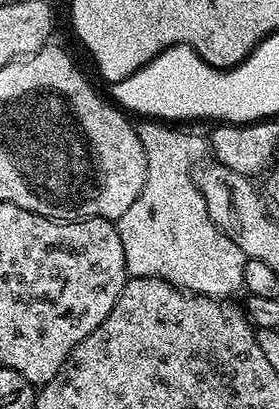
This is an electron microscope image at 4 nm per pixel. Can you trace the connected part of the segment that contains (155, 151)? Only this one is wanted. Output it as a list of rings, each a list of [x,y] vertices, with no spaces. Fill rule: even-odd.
[[[154,118],[143,119],[141,123],[137,125],[137,129],[140,146],[144,146],[146,159],[144,186],[136,202],[132,202],[132,206],[128,206],[128,210],[124,210],[122,217],[116,221],[120,242],[124,246],[127,277],[160,278],[181,288],[184,292],[195,292],[198,296],[233,297],[233,292],[242,288],[247,258],[240,250],[240,246],[236,246],[232,238],[225,236],[214,225],[208,214],[208,206],[198,189],[196,169],[207,159],[205,158],[208,156],[207,137],[197,136],[194,132],[181,132],[178,129],[181,127],[171,126]]]

